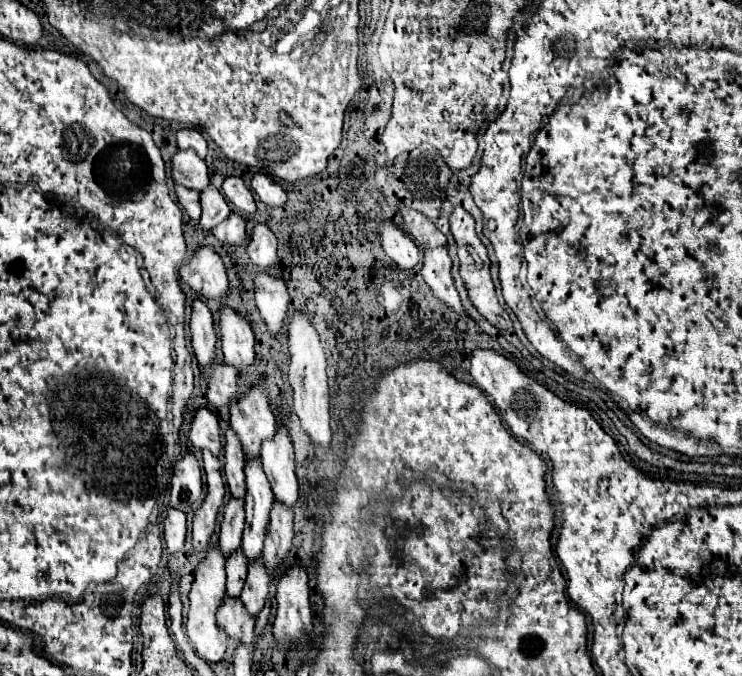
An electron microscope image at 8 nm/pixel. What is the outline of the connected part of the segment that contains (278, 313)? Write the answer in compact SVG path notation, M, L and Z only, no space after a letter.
M258 273L254 277L254 291L256 291L256 305L272 333L278 333L284 327L284 319L288 313L288 291L282 279L270 273Z

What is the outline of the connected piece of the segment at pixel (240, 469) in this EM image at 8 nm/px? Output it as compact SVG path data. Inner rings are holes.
M226 425L224 431L224 471L226 471L226 481L230 487L230 493L234 497L244 497L246 493L246 483L244 483L244 451L240 445L240 439L232 431L230 425Z

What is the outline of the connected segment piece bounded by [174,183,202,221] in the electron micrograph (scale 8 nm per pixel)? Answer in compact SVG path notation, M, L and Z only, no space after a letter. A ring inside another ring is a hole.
M174 183L174 193L178 197L178 203L184 207L184 211L188 213L188 217L192 221L198 221L200 219L200 195L196 189L188 189L188 187L182 187L182 185L176 185Z

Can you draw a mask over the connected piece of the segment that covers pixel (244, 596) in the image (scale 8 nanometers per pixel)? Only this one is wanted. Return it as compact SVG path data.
M256 559L248 565L248 577L244 581L244 589L240 593L240 599L244 601L246 609L256 617L260 611L260 605L264 605L268 597L268 585L270 585L270 575L266 569L264 559Z

